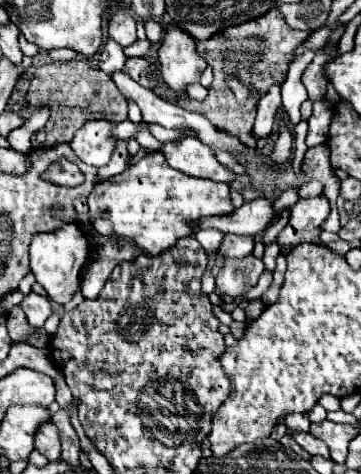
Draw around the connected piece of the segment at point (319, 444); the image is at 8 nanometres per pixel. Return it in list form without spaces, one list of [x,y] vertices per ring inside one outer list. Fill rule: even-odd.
[[[287,429],[287,433],[311,455],[323,455],[323,457],[329,457],[329,449],[323,441],[319,441],[317,437],[313,437],[311,433],[305,433],[305,431],[291,431]]]

